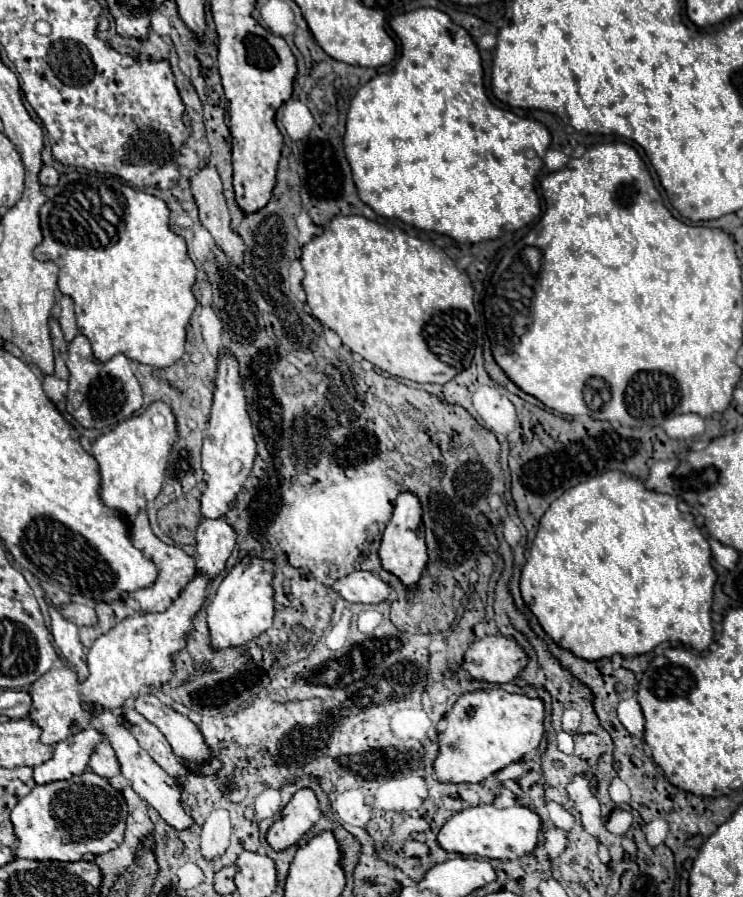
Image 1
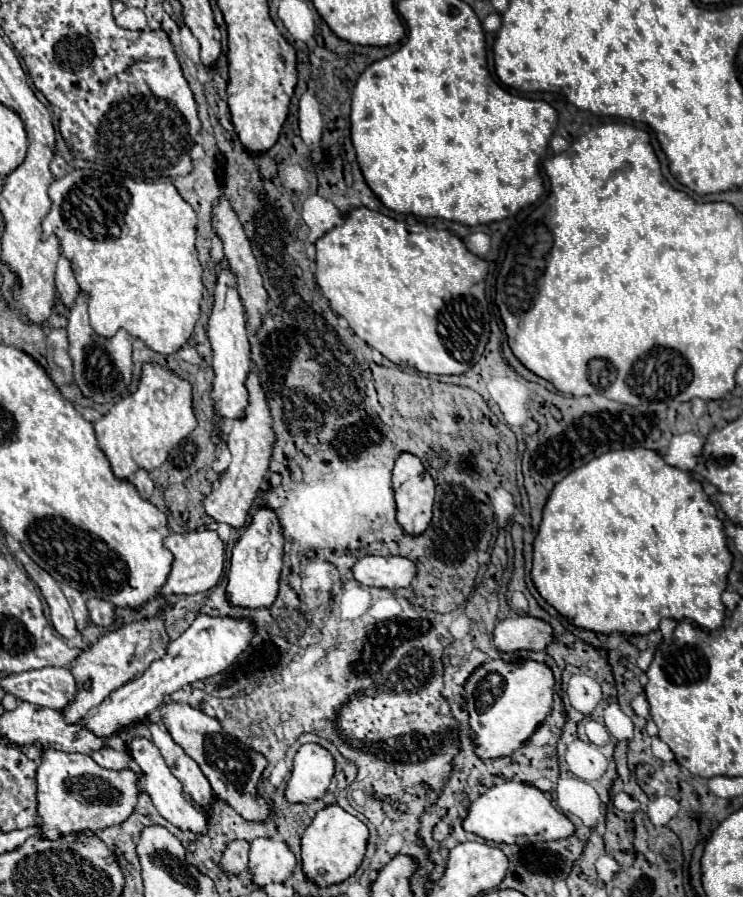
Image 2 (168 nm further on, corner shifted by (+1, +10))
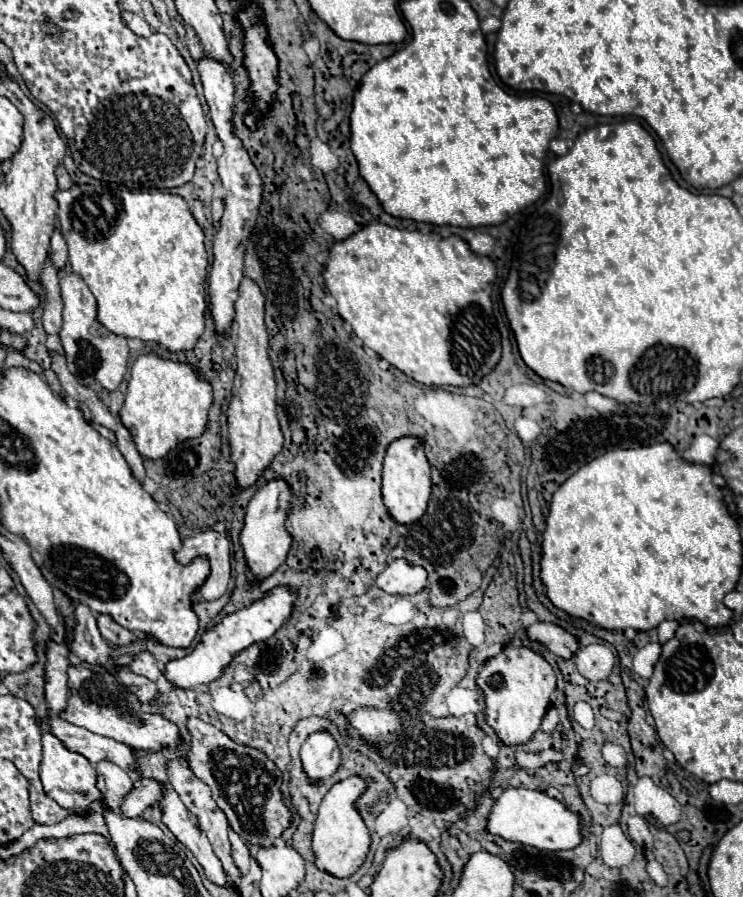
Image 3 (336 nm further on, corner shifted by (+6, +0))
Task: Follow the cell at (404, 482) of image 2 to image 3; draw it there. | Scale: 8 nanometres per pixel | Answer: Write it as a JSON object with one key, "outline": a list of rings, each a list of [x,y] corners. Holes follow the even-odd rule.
{"outline":[[[399,438],[395,440],[385,454],[385,464],[383,464],[383,502],[391,514],[393,520],[399,524],[413,524],[417,522],[429,502],[431,494],[431,470],[429,462],[423,454],[423,446],[417,438]]]}

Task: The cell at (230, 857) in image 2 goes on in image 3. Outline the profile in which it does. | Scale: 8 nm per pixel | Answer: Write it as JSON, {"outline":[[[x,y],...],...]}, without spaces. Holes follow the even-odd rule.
{"outline":[[[231,830],[229,832],[229,840],[231,840],[231,856],[233,856],[233,862],[237,864],[237,868],[247,874],[249,872],[249,862],[251,862],[251,856],[249,856],[249,850],[245,846],[245,842]]]}

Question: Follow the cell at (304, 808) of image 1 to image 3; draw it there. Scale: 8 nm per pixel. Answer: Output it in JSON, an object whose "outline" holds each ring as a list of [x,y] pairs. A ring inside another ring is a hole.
{"outline":[[[327,732],[311,734],[301,746],[299,754],[303,772],[309,776],[309,780],[323,780],[325,776],[333,776],[341,760],[337,742]]]}

